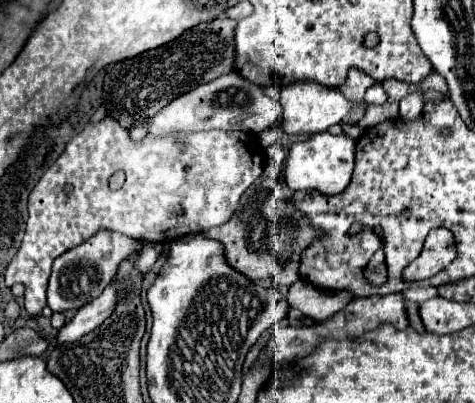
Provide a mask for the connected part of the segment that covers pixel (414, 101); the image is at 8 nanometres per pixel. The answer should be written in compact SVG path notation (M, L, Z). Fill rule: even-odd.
M424 93L406 95L406 97L400 101L400 117L402 117L402 119L418 117L422 107L424 107Z

